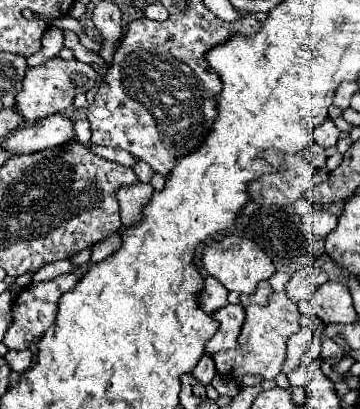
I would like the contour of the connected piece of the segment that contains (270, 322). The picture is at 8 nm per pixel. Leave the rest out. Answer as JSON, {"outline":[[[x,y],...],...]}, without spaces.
{"outline":[[[286,289],[284,291],[274,291],[270,295],[270,303],[266,307],[258,305],[248,305],[246,307],[246,321],[242,325],[240,337],[238,337],[238,347],[218,353],[214,357],[216,371],[224,377],[242,377],[242,375],[262,375],[264,379],[274,379],[284,365],[286,359],[286,343],[292,333],[300,331],[300,311],[298,305],[288,299]]]}

